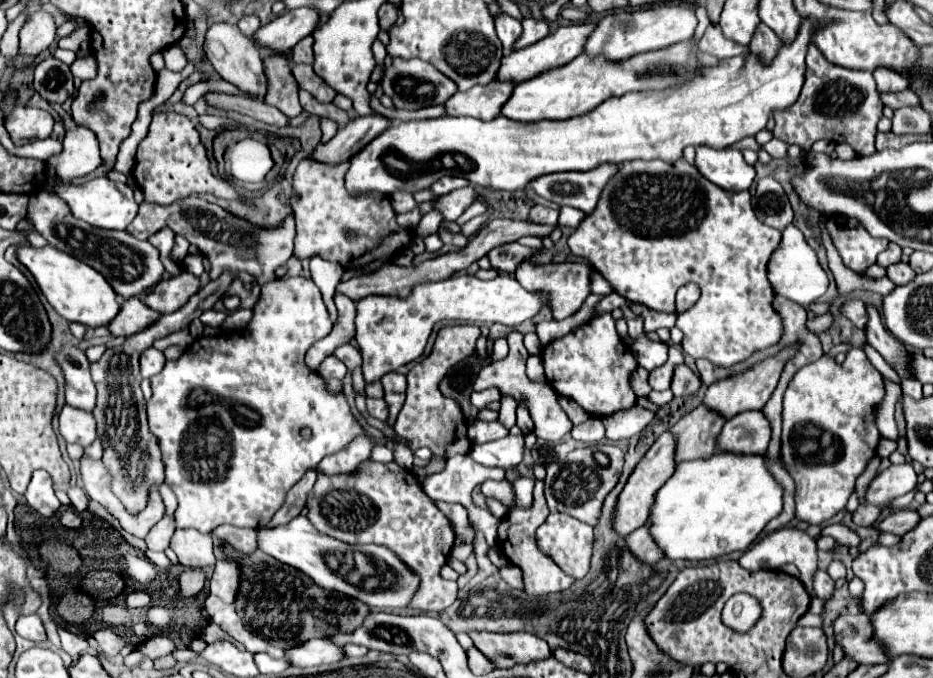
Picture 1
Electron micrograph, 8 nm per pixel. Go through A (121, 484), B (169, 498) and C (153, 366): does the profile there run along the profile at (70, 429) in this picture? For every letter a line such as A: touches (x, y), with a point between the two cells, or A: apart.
A: touches (95, 423)
B: apart
C: apart

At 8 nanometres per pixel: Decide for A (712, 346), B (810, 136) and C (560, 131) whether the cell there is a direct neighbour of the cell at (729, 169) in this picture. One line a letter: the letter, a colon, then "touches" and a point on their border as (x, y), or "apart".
A: touches (715, 183)
B: apart
C: touches (712, 147)

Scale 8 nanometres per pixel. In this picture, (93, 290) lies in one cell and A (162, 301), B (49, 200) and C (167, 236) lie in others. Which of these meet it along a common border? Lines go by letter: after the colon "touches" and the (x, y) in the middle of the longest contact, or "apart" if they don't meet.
A: apart
B: touches (88, 265)
C: apart

